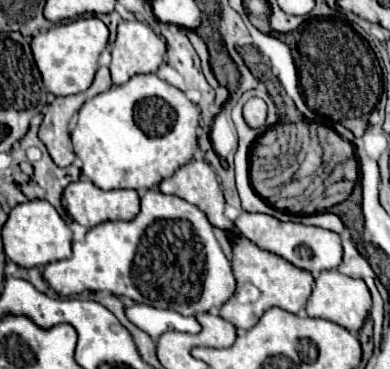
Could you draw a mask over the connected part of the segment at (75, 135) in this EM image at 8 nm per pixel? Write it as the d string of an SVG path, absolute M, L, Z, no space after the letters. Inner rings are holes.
M134 75L128 83L110 87L108 91L88 99L82 109L78 111L78 125L72 131L72 145L74 153L82 159L82 175L90 177L94 185L100 189L136 189L146 191L152 185L158 185L162 179L168 179L174 175L174 171L188 163L194 157L194 151L198 149L198 131L200 125L200 111L198 107L176 87L162 81L158 75ZM146 99L162 99L168 107L162 107L164 111L140 111L140 103Z

